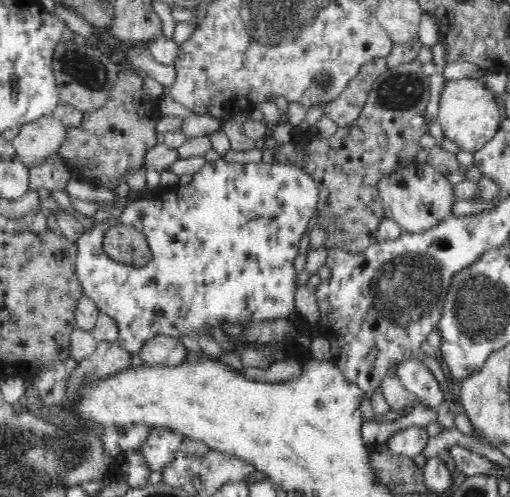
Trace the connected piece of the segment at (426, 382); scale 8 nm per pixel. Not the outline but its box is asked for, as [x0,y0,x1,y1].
[395,357,444,407]

